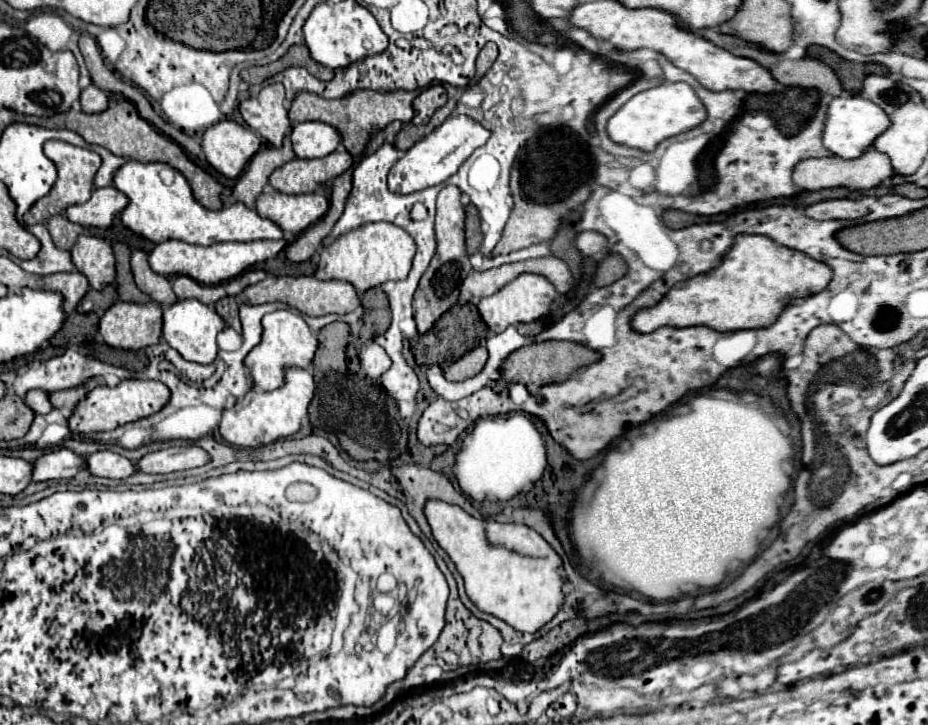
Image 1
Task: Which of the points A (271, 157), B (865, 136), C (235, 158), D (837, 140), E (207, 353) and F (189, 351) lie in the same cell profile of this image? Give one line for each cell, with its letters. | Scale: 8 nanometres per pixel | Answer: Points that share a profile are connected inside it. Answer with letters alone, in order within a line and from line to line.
A
B D
C
E F

